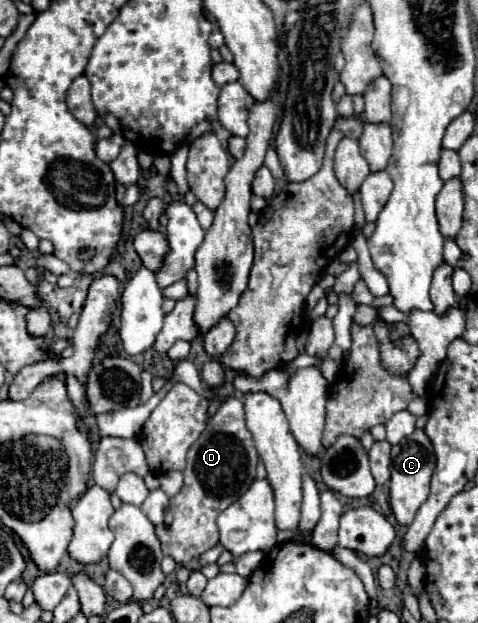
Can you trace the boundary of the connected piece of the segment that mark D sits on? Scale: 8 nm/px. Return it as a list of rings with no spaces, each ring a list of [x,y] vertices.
[[[231,396],[221,404],[205,432],[191,446],[187,454],[187,468],[183,470],[185,486],[177,496],[171,498],[161,528],[155,528],[165,556],[171,556],[177,564],[183,566],[219,542],[217,516],[229,504],[241,498],[241,494],[245,494],[245,490],[251,486],[255,480],[257,458],[259,454],[245,426],[243,402]]]

